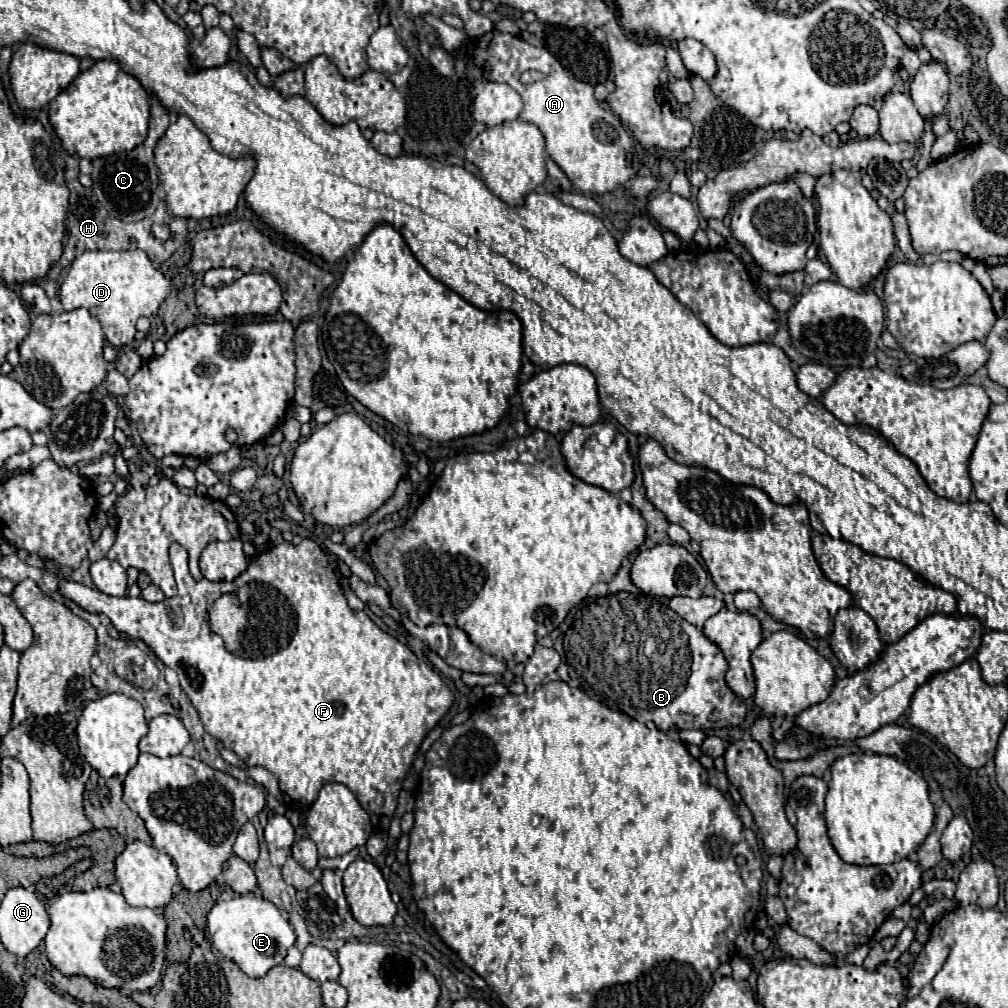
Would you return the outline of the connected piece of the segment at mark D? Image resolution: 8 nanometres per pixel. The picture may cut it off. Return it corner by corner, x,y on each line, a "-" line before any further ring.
95,250
95,252
83,252
77,256
63,278
61,284
61,304
65,310
75,310
79,306
87,308
103,326
103,332
107,336
107,342
113,344
115,348
127,346
135,338
135,322
141,316
153,316
157,314
161,302
169,296
171,292
171,278
167,278
159,268
153,266
151,258
143,250
125,250
125,252
113,252
113,250

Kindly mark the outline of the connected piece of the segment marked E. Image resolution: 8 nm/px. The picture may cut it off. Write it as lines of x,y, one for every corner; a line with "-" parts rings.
226,887
218,898
219,902
215,902
207,914
207,932
211,936
211,944
221,956
233,960
251,978
261,978
273,966
281,964
287,950
295,944
295,932
287,918
273,902
265,900
258,893
238,895

